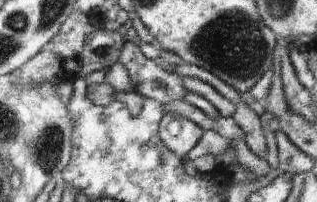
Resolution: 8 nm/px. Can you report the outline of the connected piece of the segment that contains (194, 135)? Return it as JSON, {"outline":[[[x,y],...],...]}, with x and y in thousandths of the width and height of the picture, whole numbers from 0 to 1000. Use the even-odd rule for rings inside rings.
{"outline":[[[521,559],[517,594],[505,614],[505,683],[521,723],[574,792],[584,792],[593,752],[615,733],[644,658],[647,644],[571,569],[536,574]]]}

